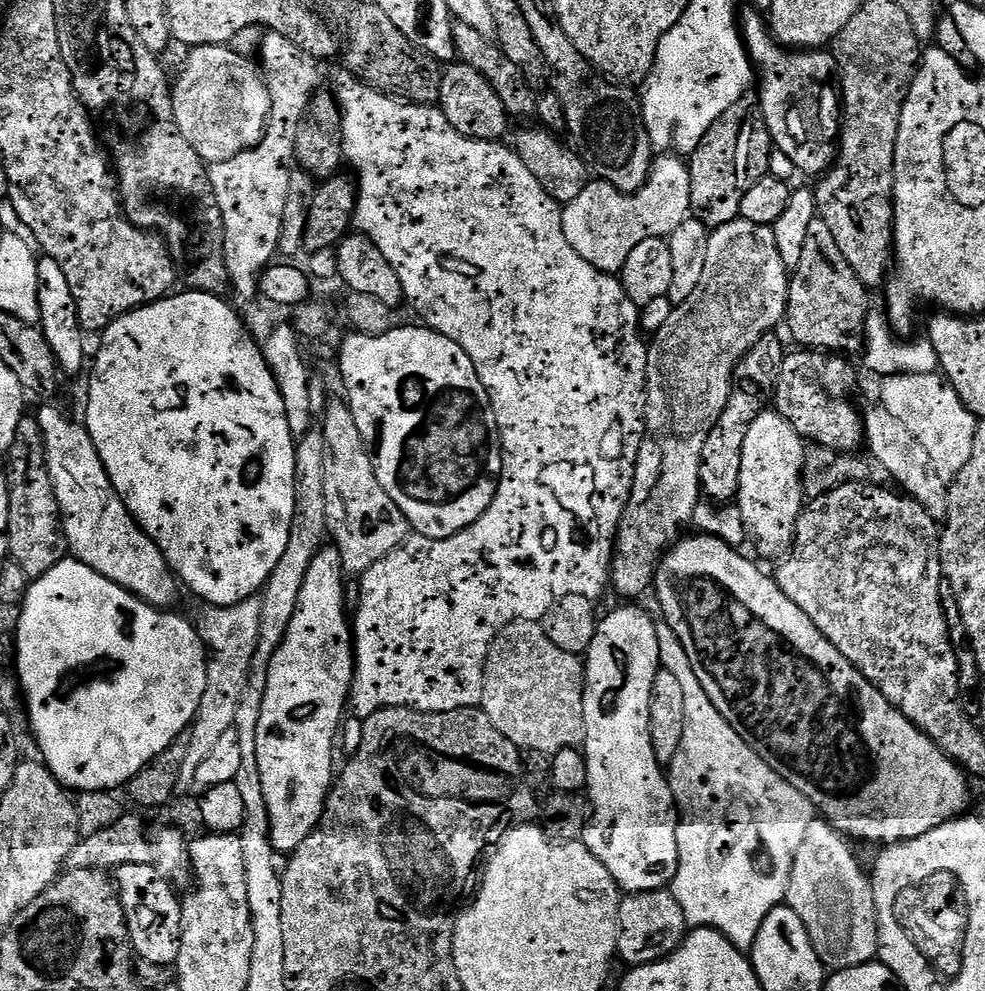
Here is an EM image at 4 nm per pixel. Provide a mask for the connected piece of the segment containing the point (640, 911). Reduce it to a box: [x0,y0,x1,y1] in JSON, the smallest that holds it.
[616,894,690,966]

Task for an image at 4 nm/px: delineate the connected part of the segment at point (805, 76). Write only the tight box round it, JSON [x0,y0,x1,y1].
[742,12,842,166]

